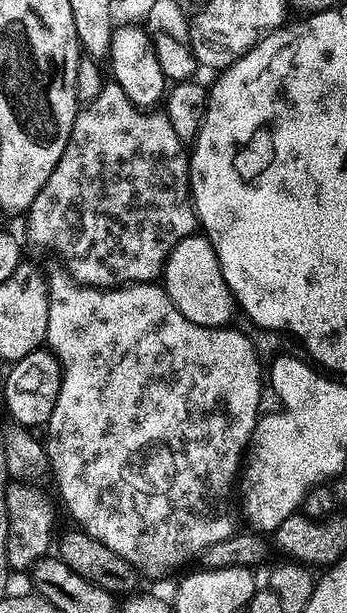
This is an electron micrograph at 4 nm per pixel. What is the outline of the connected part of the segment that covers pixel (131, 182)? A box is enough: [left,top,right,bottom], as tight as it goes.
[26,83,198,289]

